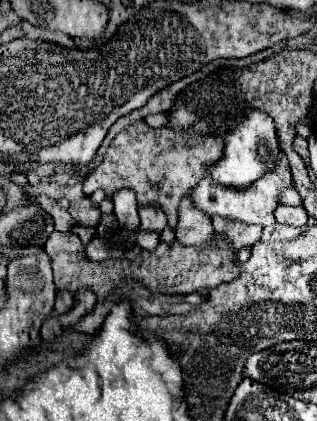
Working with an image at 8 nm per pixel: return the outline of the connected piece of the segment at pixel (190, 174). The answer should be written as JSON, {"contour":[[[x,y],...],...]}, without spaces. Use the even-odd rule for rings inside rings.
{"contour":[[[138,120],[126,126],[110,142],[102,162],[94,166],[84,182],[84,194],[90,196],[98,188],[112,196],[120,188],[136,190],[138,206],[160,204],[168,216],[170,228],[176,228],[178,204],[186,190],[194,188],[200,178],[206,176],[208,164],[220,160],[224,152],[224,140],[216,134],[198,134],[198,132],[176,132],[172,128],[150,128],[144,120]]]}

